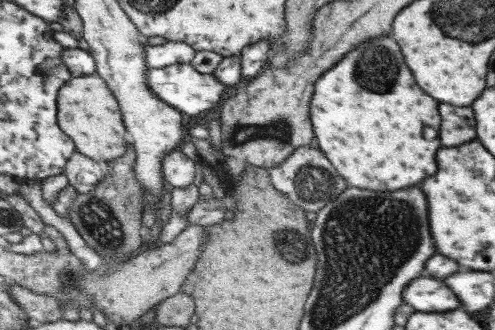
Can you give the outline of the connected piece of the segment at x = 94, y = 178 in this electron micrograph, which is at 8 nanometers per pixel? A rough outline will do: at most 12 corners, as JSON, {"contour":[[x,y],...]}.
{"contour":[[77,152],[66,176],[81,195],[106,179],[104,163]]}

